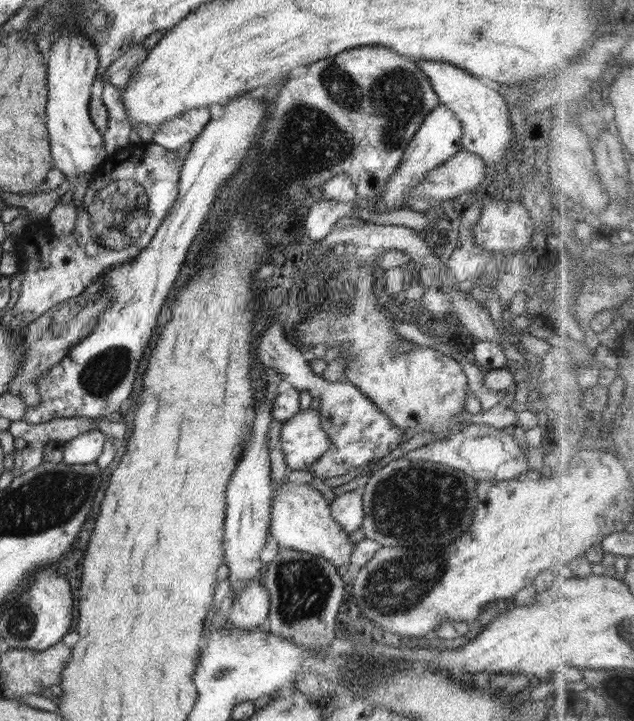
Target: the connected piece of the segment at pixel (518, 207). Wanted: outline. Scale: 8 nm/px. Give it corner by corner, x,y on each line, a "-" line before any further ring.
496,195
484,200
478,222
472,228
472,240
480,249
494,253
520,253
534,237
534,226
528,216
528,210
521,201
511,201
508,197

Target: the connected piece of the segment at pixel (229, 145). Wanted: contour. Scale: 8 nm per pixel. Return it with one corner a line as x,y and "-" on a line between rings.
249,92
235,97
222,108
224,109
222,118
219,120
210,119
198,138
191,143
190,152
186,155
184,164
180,169
179,193
168,216
162,221
162,225
154,234
147,248
144,248
132,262
120,264
120,266
115,266
114,270
103,272
99,282
100,284
104,282
104,286
100,292
104,292
104,295
110,299
109,307
100,313
95,329
81,341
78,341
78,344
71,348
68,355
64,356
64,359
60,360
56,367
44,372
39,378
37,383
42,397
41,403
37,406
27,407
23,420
38,424
62,417
106,416
111,418
118,416
122,402
130,398
130,394
134,390
134,382
136,382
136,372
140,368
140,361
148,342
150,342
150,336
152,336
152,330
156,326
160,309
167,299
170,289
174,286
178,274
180,274
182,264
188,256
188,250
192,242
200,236
202,224
208,218
208,210
212,208
218,188
232,174
236,174
236,170
240,168
240,162
244,160
246,152
250,150
252,142
256,140
256,134
259,134
259,128
263,122
264,114
266,114
262,98
252,98

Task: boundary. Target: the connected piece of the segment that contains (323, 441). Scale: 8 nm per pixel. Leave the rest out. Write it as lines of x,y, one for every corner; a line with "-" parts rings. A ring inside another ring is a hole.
300,409
282,423
280,445
291,470
308,470
330,446
330,437
322,430
316,410

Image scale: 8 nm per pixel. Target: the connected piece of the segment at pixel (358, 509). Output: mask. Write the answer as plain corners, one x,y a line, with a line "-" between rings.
352,490
344,494
336,495
329,505
332,518
351,534
359,529
364,520
363,495
360,490

